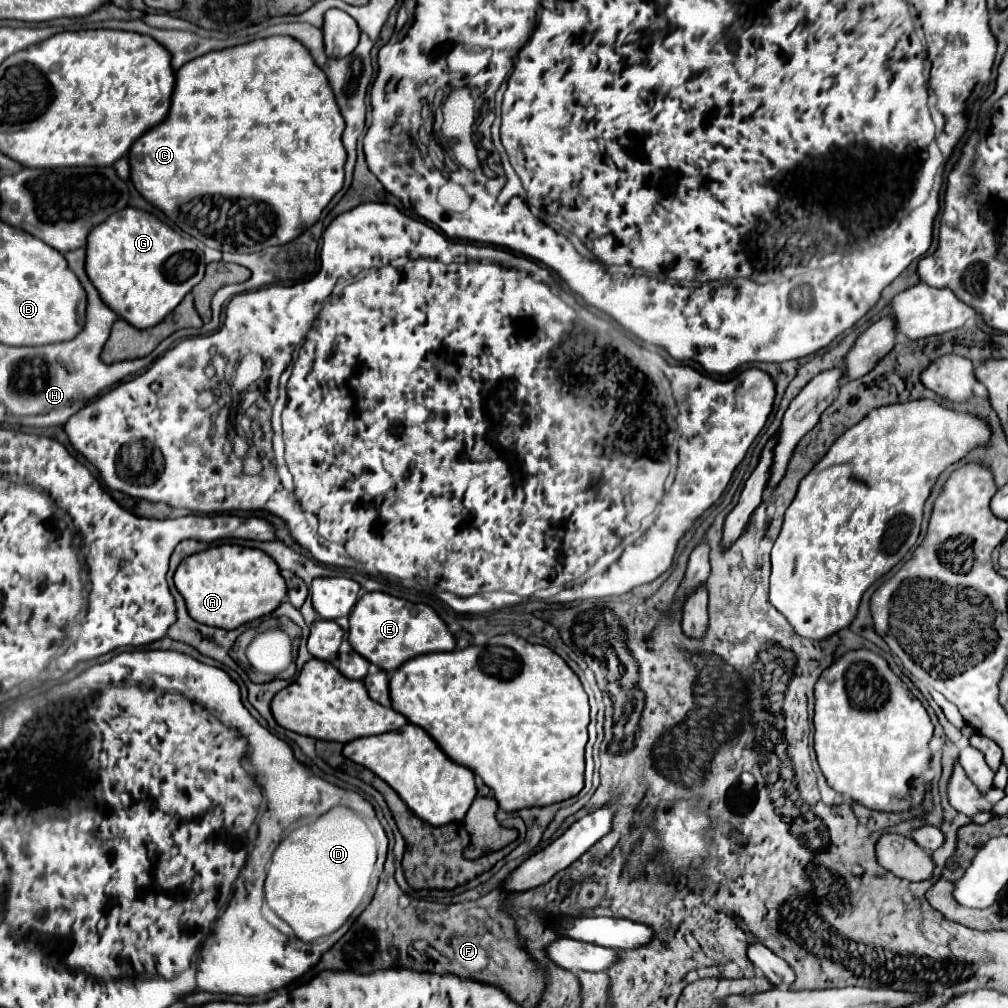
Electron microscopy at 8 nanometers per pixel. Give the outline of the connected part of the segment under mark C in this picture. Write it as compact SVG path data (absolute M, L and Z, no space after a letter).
M269 36L261 40L253 40L241 46L225 48L225 50L213 50L205 56L199 56L197 60L191 60L189 64L183 64L175 72L175 90L171 96L171 112L169 116L145 132L129 150L129 166L131 166L131 182L137 188L137 192L155 208L159 208L179 230L187 232L195 240L203 242L209 248L221 250L221 252L261 252L269 246L279 246L295 240L299 234L303 234L307 228L311 228L323 208L329 204L329 200L341 190L343 186L343 166L345 166L345 148L341 144L345 122L337 108L333 90L329 88L329 80L317 64L313 64L313 58L309 50L293 40L291 36Z

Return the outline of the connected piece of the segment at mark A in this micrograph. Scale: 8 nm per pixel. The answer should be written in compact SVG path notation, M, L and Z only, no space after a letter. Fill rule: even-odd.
M237 544L211 546L183 560L175 572L175 586L185 598L193 620L225 630L235 630L245 622L273 612L287 594L277 564L265 552Z

